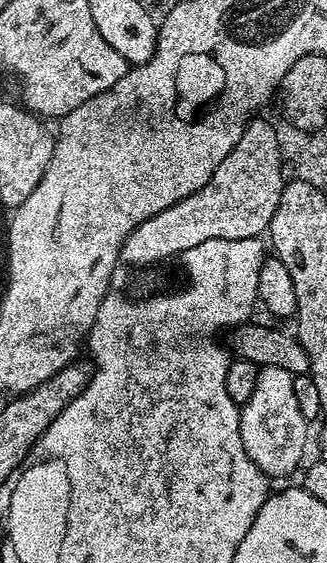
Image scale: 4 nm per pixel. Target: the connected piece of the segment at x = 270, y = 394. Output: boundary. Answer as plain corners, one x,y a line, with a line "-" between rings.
261,367
252,394
247,402
240,406
238,431
240,440
244,440
244,452
248,452
250,459
274,480
281,474
290,474
294,469
297,471
303,465
302,453
306,450
308,419
300,416
296,392
292,389
293,383
294,375
284,368

